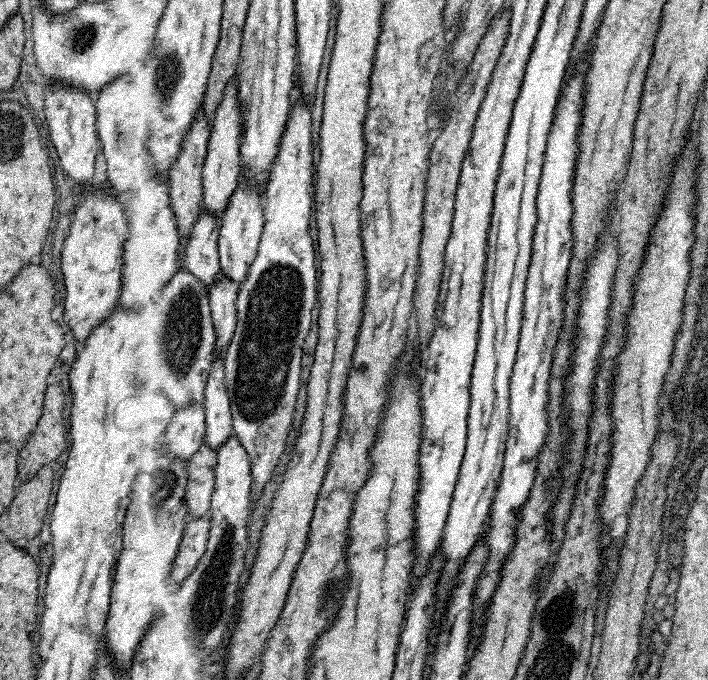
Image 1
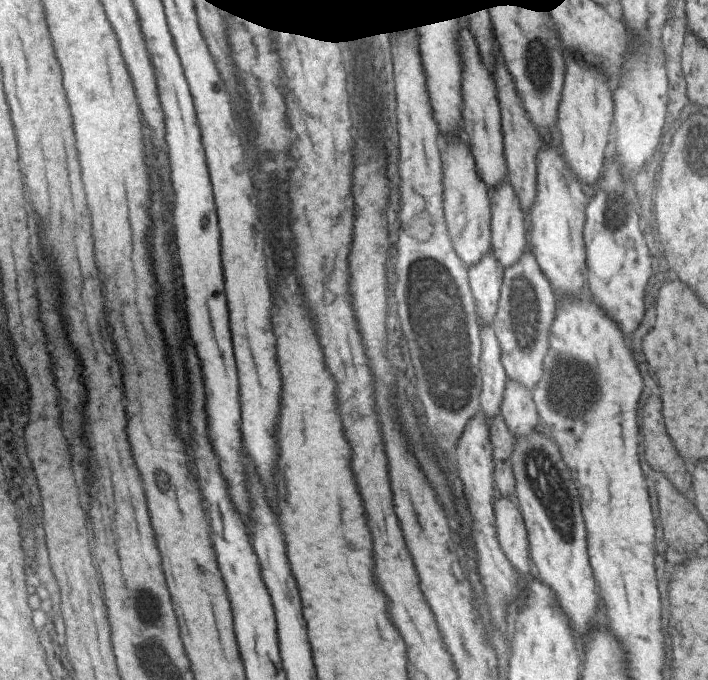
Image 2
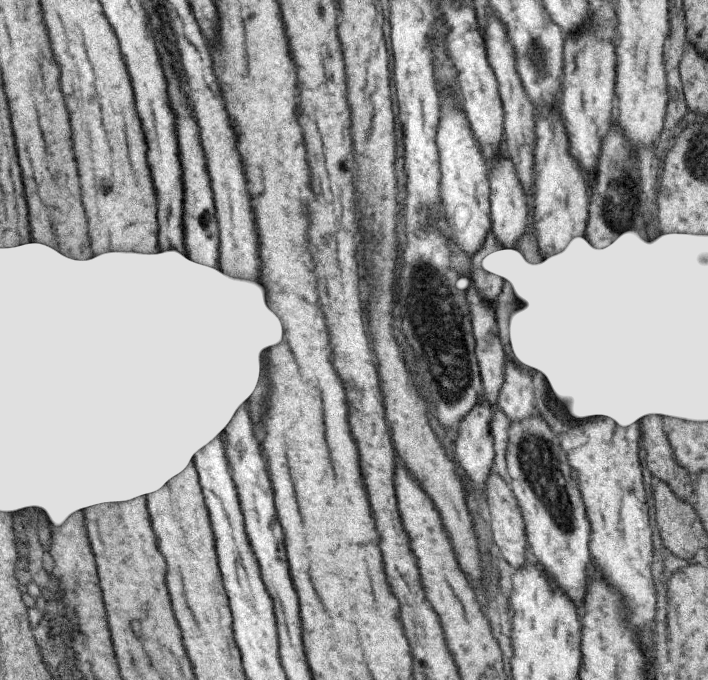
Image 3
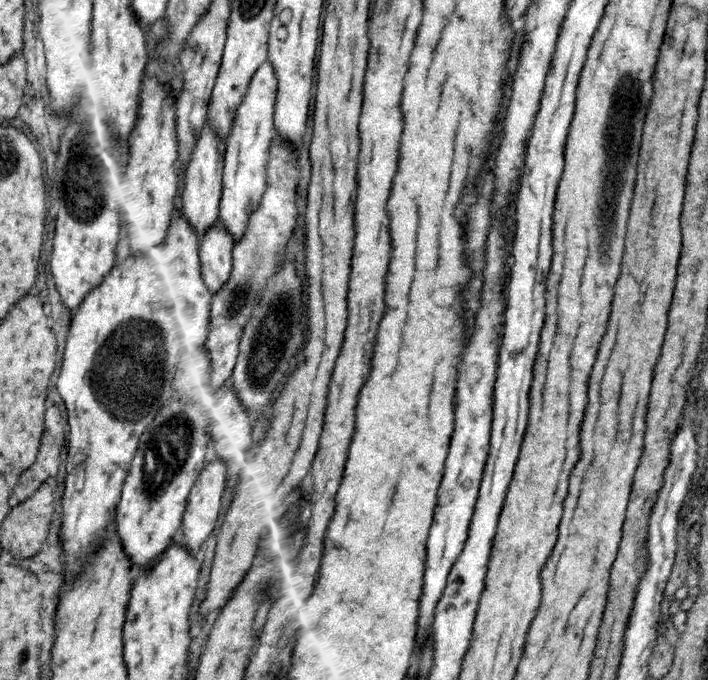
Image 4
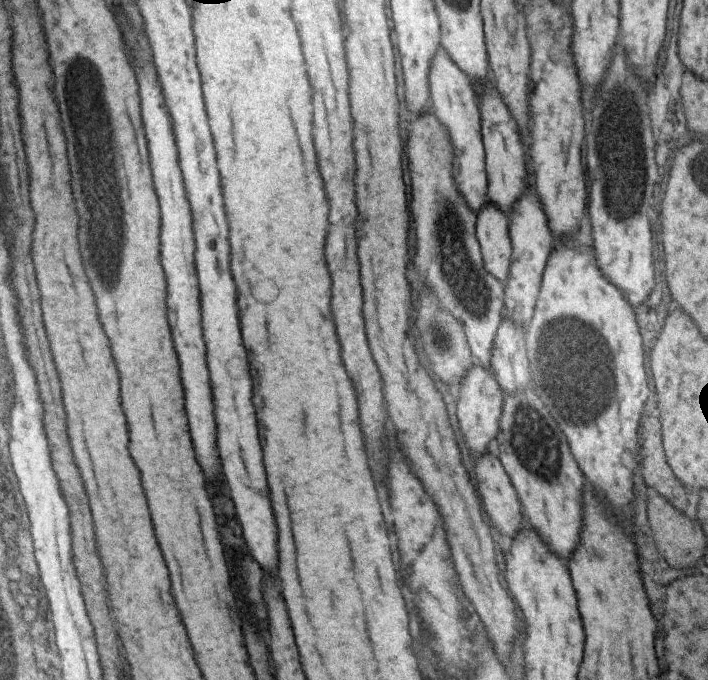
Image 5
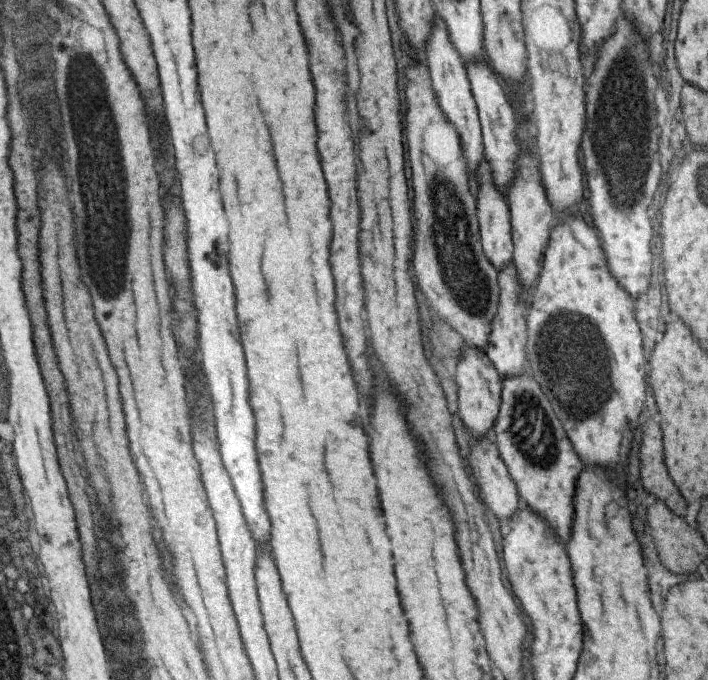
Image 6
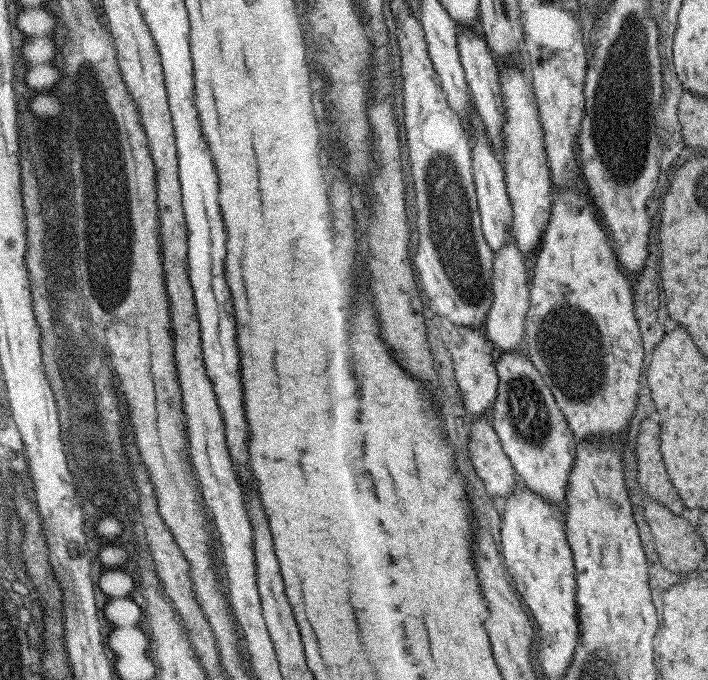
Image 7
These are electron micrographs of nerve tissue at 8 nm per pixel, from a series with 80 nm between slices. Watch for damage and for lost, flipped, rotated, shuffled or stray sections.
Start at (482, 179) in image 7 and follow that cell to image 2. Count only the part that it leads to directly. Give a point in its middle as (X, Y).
(485, 279)

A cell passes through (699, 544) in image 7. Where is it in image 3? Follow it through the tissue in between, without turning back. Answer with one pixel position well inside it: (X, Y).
(682, 533)

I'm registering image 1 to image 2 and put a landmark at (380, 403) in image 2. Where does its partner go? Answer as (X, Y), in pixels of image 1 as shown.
(328, 409)

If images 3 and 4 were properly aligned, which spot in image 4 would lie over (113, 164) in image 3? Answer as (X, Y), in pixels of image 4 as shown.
(596, 169)

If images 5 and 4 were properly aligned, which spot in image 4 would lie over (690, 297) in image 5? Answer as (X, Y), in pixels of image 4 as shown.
(15, 292)

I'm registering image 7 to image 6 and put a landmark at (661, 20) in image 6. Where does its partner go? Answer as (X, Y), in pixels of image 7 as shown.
(660, 15)

